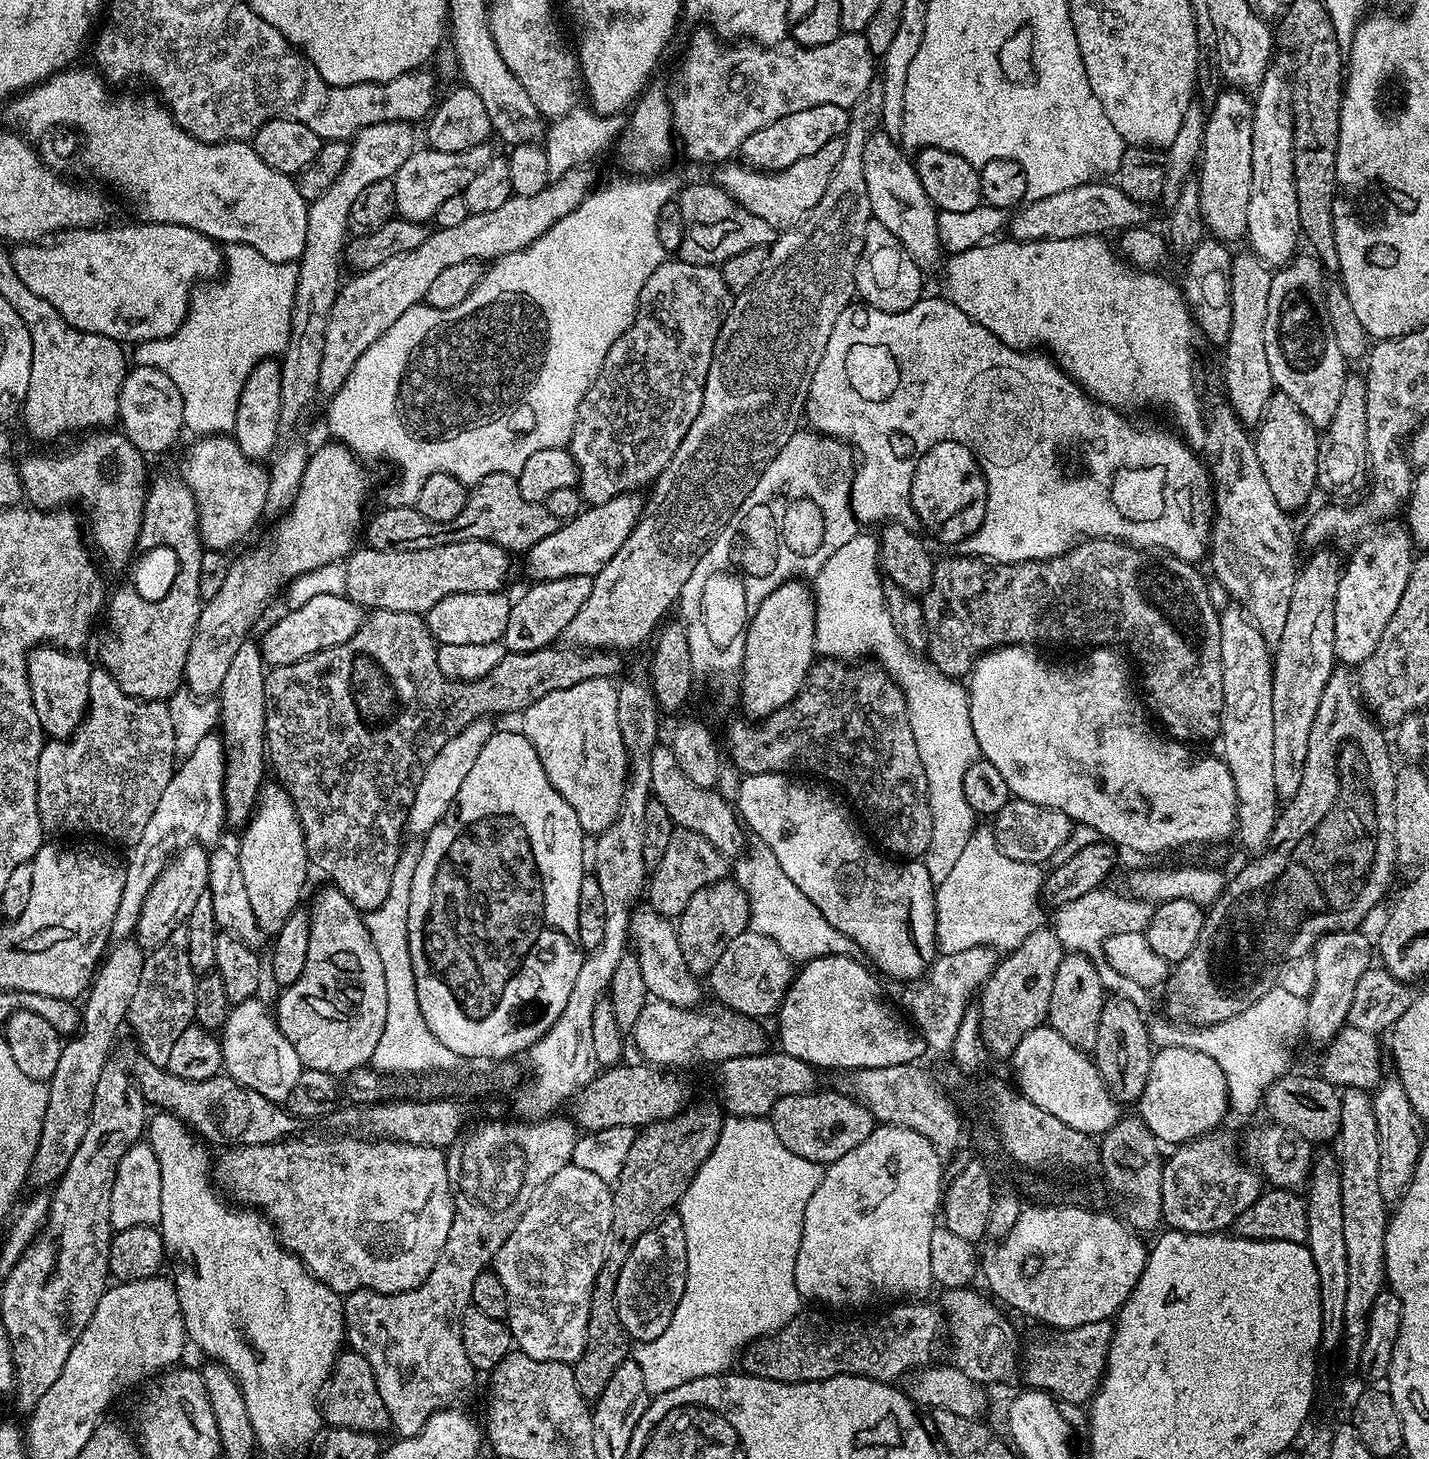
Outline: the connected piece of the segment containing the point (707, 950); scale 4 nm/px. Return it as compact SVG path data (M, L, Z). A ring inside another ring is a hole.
M725 878L698 890L678 918L674 933L680 943L682 958L692 973L707 974L711 972L714 962L722 958L722 950L738 938L738 934L749 931L747 895L735 879Z

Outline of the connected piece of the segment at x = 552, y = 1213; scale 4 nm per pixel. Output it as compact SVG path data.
M579 1163L568 1164L539 1189L537 1200L525 1207L514 1230L498 1250L494 1271L498 1278L502 1278L502 1286L506 1286L511 1297L506 1323L515 1347L530 1358L575 1365L584 1352L588 1341L592 1290L608 1258L612 1240L612 1194L613 1189L605 1180L598 1178L598 1174Z

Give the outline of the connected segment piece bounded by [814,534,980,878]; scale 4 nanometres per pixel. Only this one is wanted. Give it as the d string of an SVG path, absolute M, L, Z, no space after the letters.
M856 535L823 563L816 572L816 588L814 584L817 653L845 662L853 658L874 658L900 689L928 787L928 809L932 815L932 837L926 853L928 873L933 878L943 878L954 862L962 858L962 849L974 828L974 813L962 790L966 770L980 756L970 722L967 687L935 671L931 663L920 661L917 653L904 645L904 639L894 630L884 600L880 549L871 535Z

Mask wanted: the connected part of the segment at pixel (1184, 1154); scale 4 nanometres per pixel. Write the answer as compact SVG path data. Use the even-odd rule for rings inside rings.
M1223 1130L1209 1131L1197 1135L1187 1143L1179 1145L1172 1157L1162 1164L1162 1178L1158 1187L1162 1190L1162 1220L1169 1229L1177 1232L1193 1232L1194 1234L1220 1234L1231 1229L1232 1223L1242 1214L1242 1210L1250 1210L1262 1191L1262 1176L1255 1167L1249 1166L1238 1155L1238 1140Z

